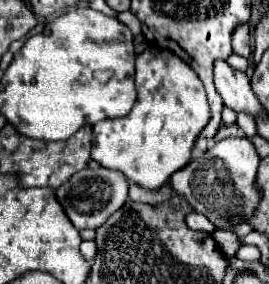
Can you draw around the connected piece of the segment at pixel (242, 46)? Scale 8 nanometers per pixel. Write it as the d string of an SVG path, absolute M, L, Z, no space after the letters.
M240 25L238 31L232 35L232 49L236 55L240 57L248 57L250 55L250 43L248 43L250 35L248 35L248 25Z

